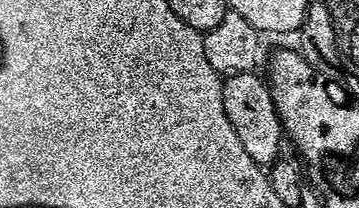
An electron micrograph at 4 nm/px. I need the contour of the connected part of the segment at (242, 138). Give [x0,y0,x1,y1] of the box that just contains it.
[222,70,282,168]

